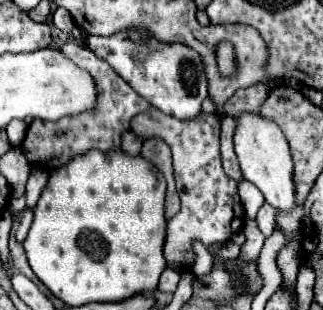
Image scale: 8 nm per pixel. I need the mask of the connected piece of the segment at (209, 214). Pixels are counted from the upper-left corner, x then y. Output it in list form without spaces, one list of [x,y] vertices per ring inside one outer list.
[[[151,108],[151,112],[135,116],[131,122],[133,132],[139,138],[161,138],[173,154],[173,170],[177,194],[181,198],[181,210],[173,220],[167,222],[167,242],[165,242],[165,260],[169,266],[177,262],[193,264],[195,252],[191,248],[193,240],[201,240],[205,246],[221,246],[231,238],[231,234],[243,228],[245,212],[239,200],[237,182],[231,180],[221,168],[219,154],[219,116],[201,112],[193,120],[177,120]]]

